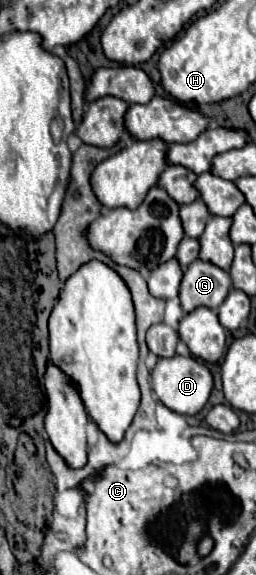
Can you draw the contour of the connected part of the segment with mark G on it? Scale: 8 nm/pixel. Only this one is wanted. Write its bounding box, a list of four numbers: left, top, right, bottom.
[179,260,231,312]

